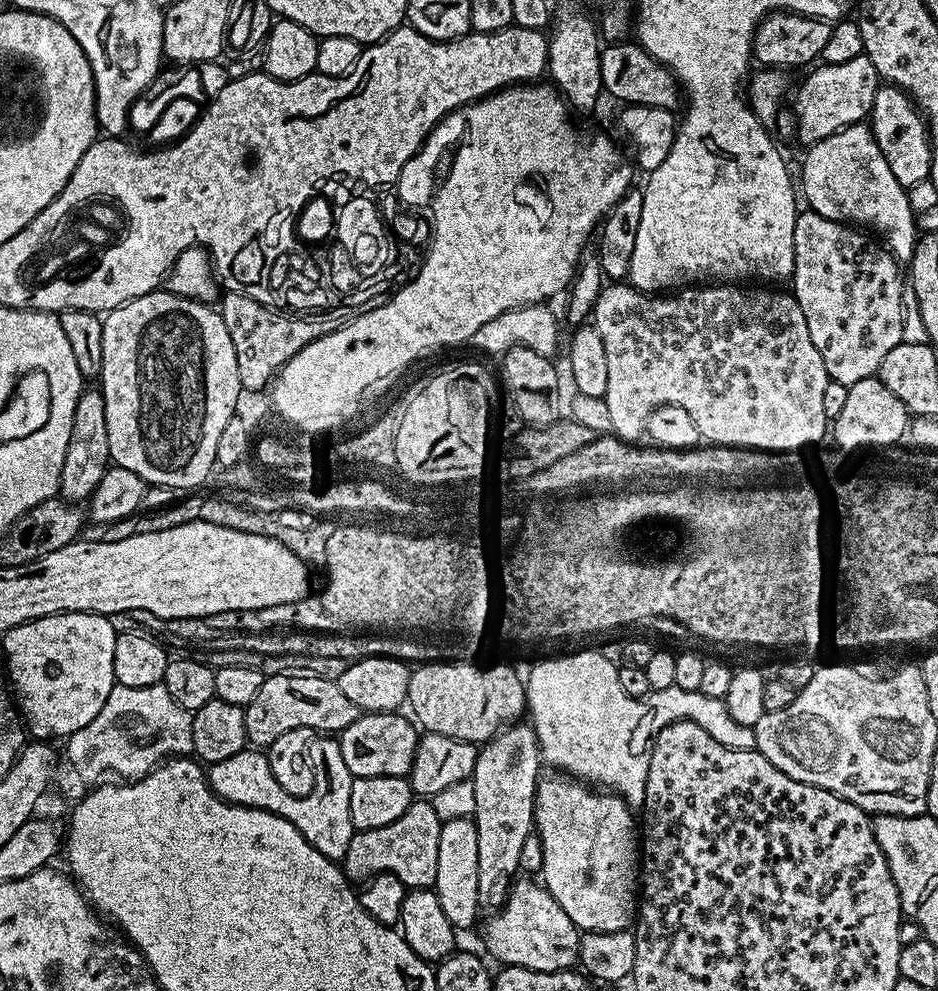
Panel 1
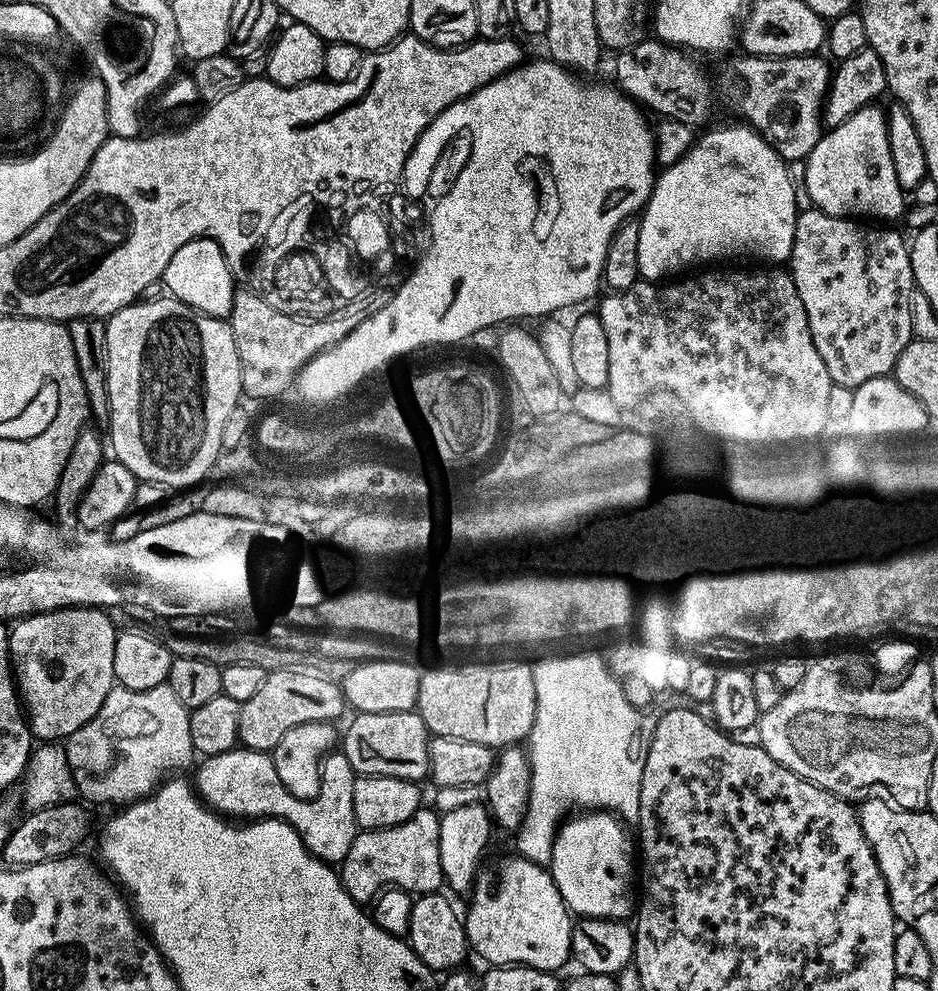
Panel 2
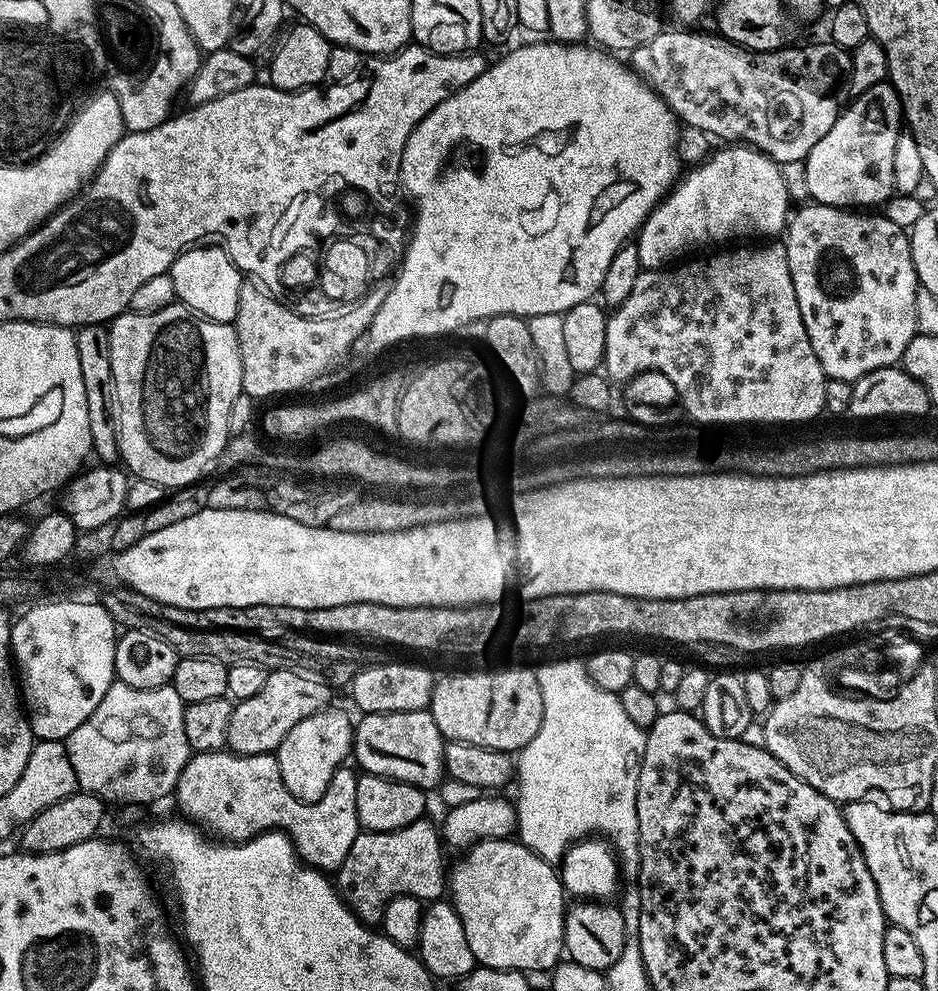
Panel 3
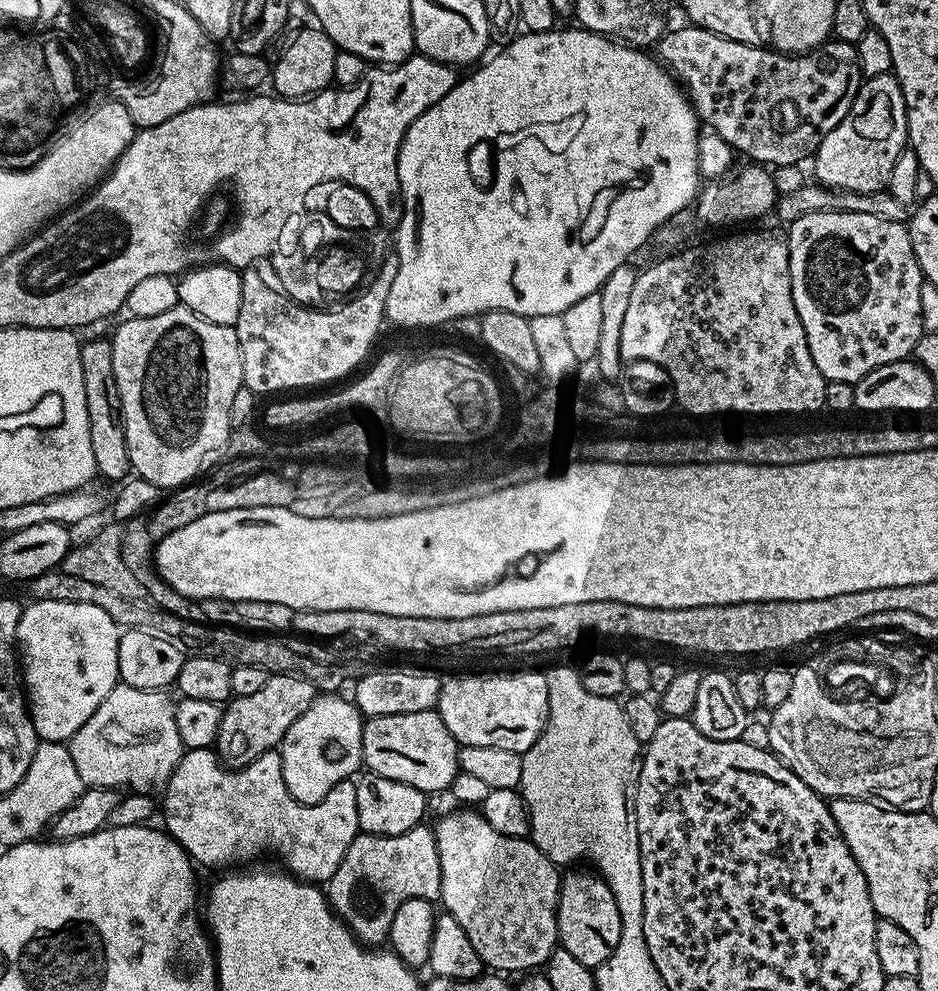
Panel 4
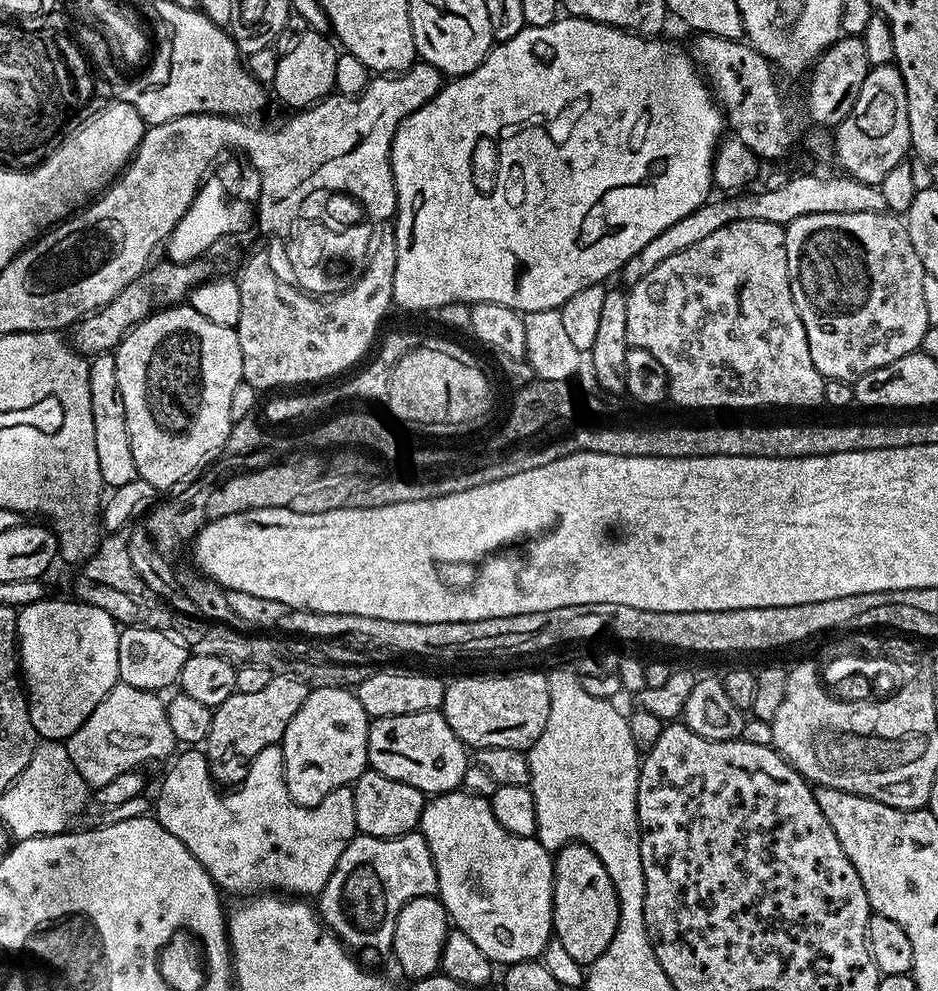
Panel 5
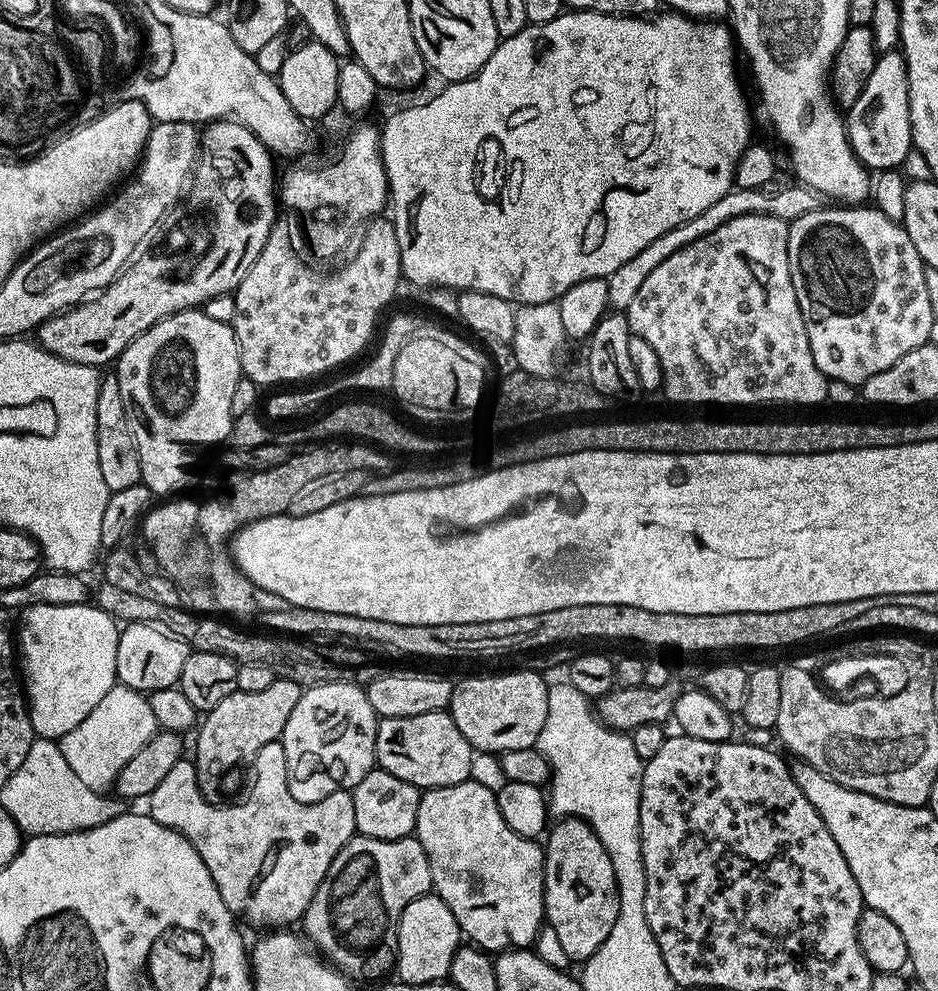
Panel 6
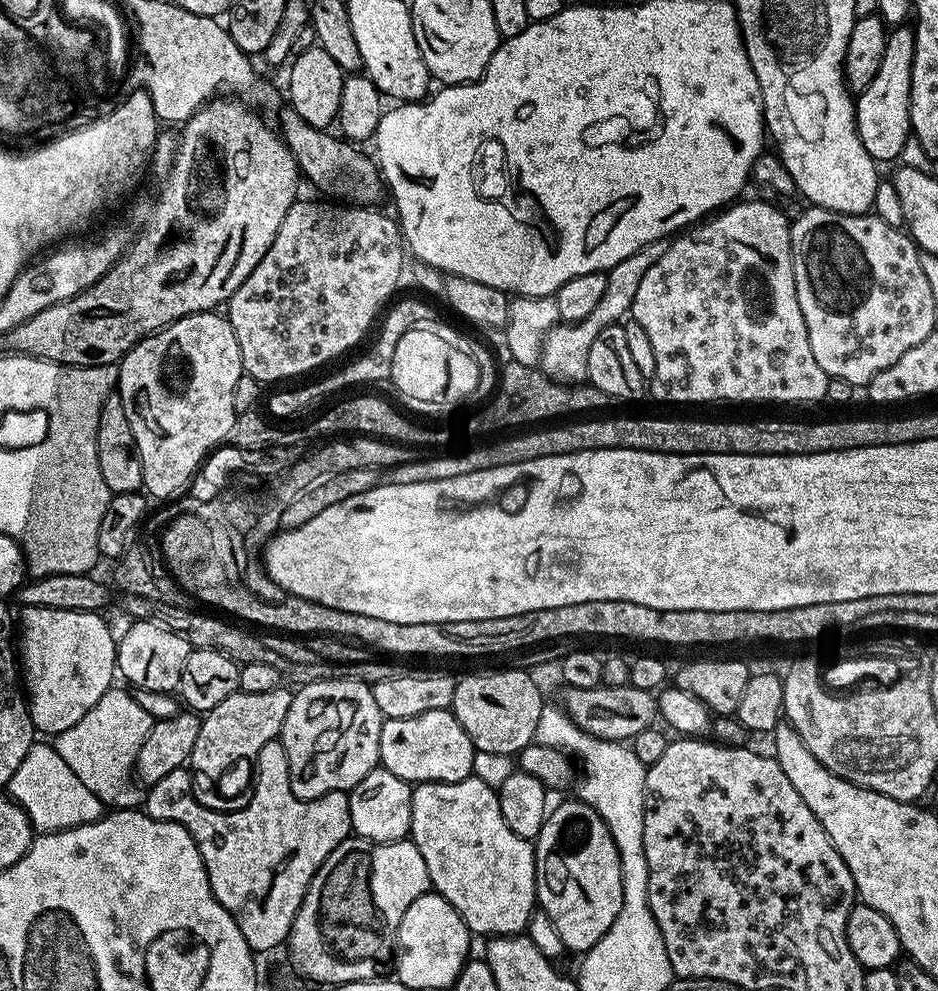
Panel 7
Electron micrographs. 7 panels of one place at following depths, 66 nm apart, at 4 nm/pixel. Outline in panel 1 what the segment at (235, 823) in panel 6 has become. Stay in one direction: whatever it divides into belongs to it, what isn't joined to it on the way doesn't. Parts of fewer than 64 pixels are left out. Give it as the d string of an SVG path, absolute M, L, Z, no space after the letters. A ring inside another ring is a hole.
M331 735L313 739L308 747L308 756L314 768L314 786L305 796L286 794L286 790L278 786L278 778L274 778L274 770L270 770L267 755L260 750L245 750L211 765L206 772L208 784L229 804L266 810L286 818L327 860L340 862L346 854L346 846L350 846L354 831L350 818L350 786L354 777L342 758L339 739Z

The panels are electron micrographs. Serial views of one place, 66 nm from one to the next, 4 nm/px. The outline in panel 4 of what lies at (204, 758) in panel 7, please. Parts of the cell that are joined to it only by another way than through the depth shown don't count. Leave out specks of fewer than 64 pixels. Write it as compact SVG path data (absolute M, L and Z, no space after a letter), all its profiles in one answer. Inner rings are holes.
M291 672L269 675L255 694L237 696L227 701L222 722L218 726L218 738L214 751L225 768L245 768L262 754L279 749L286 730L306 714L306 710L316 701L318 690L306 676L293 676Z

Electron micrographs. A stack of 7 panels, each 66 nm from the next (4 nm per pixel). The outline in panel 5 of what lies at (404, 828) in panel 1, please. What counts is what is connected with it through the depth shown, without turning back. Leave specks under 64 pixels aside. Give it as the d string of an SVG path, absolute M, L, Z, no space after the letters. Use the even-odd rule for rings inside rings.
M419 831L407 832L405 836L396 836L393 840L357 834L352 837L346 850L342 850L342 858L338 858L334 874L330 874L330 882L326 882L319 894L318 915L345 948L355 953L365 965L376 966L372 964L378 963L384 955L392 952L394 926L398 922L402 906L406 906L408 900L419 896L436 896L437 892L438 878L430 846Z

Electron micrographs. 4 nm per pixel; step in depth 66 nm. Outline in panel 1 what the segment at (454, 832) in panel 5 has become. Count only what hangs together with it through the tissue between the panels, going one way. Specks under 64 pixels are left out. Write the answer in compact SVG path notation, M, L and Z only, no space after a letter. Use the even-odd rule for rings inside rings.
M520 878L513 883L512 890L508 894L508 900L504 907L495 914L487 917L484 924L484 944L488 947L488 952L496 960L501 960L501 965L522 966L530 970L542 970L543 972L566 972L577 967L580 958L580 938L581 931L574 922L570 922L570 917L566 915L566 910L554 902L543 883L536 884L532 878Z

